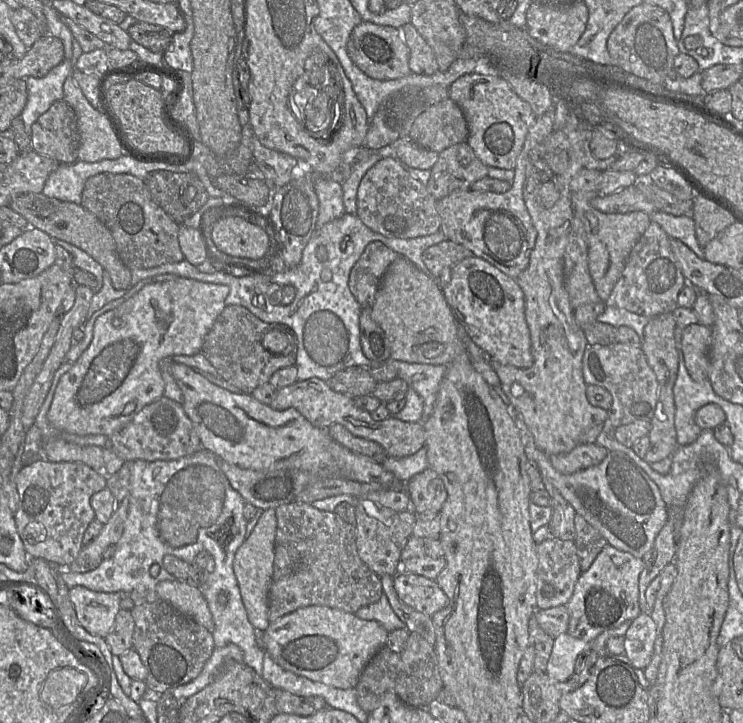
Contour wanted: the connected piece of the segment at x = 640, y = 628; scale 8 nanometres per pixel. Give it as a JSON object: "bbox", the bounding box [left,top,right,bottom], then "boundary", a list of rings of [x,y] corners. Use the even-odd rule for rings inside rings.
{"bbox":[624,612,657,670],"boundary":[[[641,612],[624,635],[624,651],[631,664],[644,670],[651,662],[657,637],[657,625],[650,614]]]}

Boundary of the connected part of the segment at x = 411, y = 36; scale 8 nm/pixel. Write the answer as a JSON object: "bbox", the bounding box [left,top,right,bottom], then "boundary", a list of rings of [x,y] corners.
{"bbox":[398,22,438,75],"boundary":[[[411,22],[398,29],[409,50],[410,73],[432,75],[438,72],[435,55]]]}

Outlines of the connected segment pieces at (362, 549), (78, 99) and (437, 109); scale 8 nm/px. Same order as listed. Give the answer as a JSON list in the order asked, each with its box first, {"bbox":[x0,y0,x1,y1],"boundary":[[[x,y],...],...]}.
[{"bbox":[355,500,417,576],"boundary":[[[369,500],[358,501],[355,509],[356,544],[361,560],[379,576],[401,573],[401,553],[413,535],[417,514],[411,509],[393,512]]]},{"bbox":[63,76,122,163],"boundary":[[[72,76],[64,82],[63,100],[73,108],[77,117],[80,134],[78,161],[94,163],[122,156],[107,119],[90,104]]]},{"bbox":[408,97,468,153],"boundary":[[[450,97],[424,110],[413,122],[408,138],[428,150],[440,153],[442,150],[457,143],[466,142],[468,124],[458,104]]]}]

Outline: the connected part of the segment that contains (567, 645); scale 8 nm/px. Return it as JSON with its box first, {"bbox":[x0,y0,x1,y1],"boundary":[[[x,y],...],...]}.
{"bbox":[546,632,591,682],"boundary":[[[567,632],[554,638],[553,649],[548,660],[546,673],[559,682],[568,681],[575,673],[575,663],[582,670],[585,662],[583,655],[591,650],[591,642],[569,635]]]}

